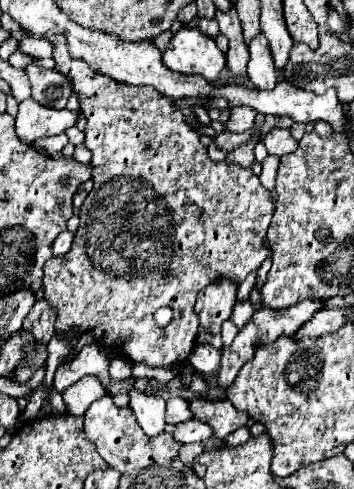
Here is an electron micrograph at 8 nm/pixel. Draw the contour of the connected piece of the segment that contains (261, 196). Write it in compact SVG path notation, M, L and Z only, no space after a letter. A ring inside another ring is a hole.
M47 33L45 39L55 47L55 71L71 81L73 93L77 93L81 103L81 113L87 117L85 145L93 153L95 181L93 191L81 207L81 225L69 253L49 259L43 267L45 297L57 307L57 333L63 337L73 337L75 331L91 333L105 351L123 339L125 359L151 367L175 367L189 357L195 346L197 291L217 277L229 277L239 285L267 259L269 251L263 239L275 209L271 195L251 169L237 163L213 161L207 147L199 141L197 131L185 123L175 101L153 87L135 87L97 73L83 59L71 57L63 35ZM163 305L173 309L173 319L169 325L157 327L153 313Z

